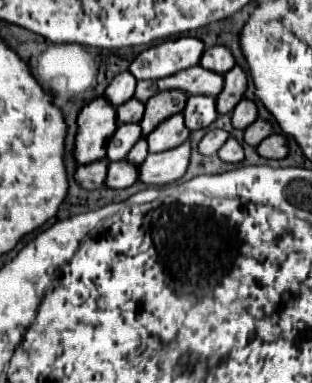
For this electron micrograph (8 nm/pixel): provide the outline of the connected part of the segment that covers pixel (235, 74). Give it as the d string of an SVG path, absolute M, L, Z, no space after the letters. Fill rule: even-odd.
M234 67L224 75L224 87L216 99L216 111L220 115L226 115L236 107L236 103L244 97L246 83L248 83L248 77L242 71L242 67Z

